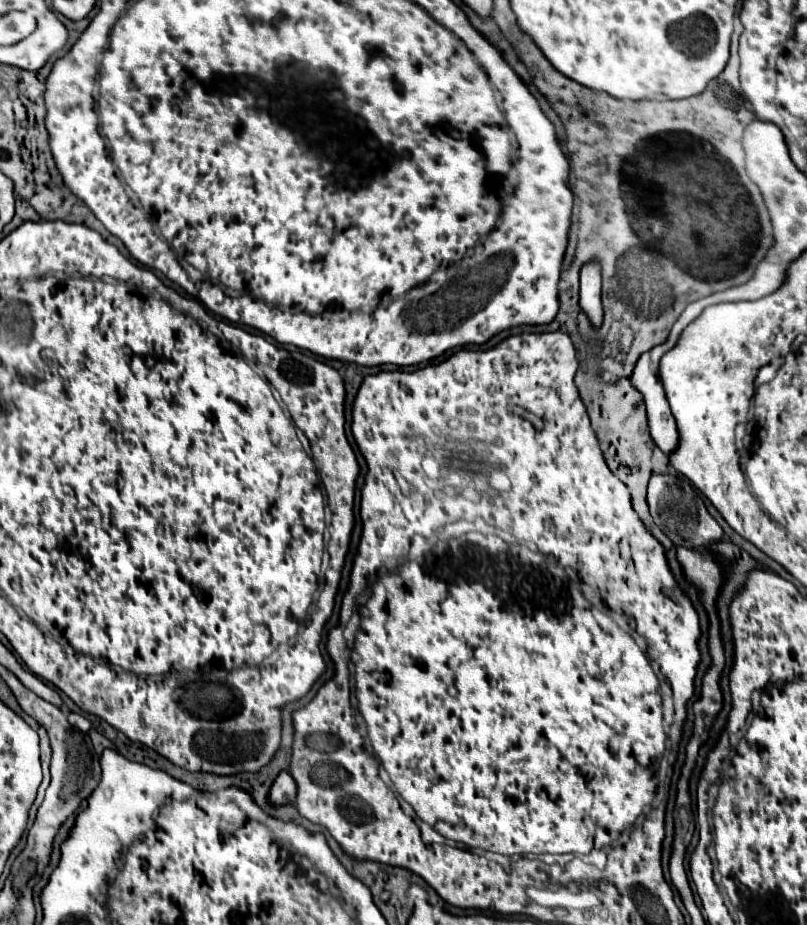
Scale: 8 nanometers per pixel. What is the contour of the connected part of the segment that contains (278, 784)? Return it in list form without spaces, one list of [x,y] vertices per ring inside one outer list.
[[[282,771],[270,787],[268,801],[272,805],[288,805],[294,799],[296,799],[296,783],[294,783],[294,779],[290,779],[290,775],[286,771]]]

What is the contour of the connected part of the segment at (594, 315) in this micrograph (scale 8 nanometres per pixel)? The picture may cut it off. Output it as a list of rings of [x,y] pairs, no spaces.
[[[590,261],[580,271],[580,307],[596,327],[600,327],[602,323],[600,289],[602,289],[600,265],[596,261]]]

